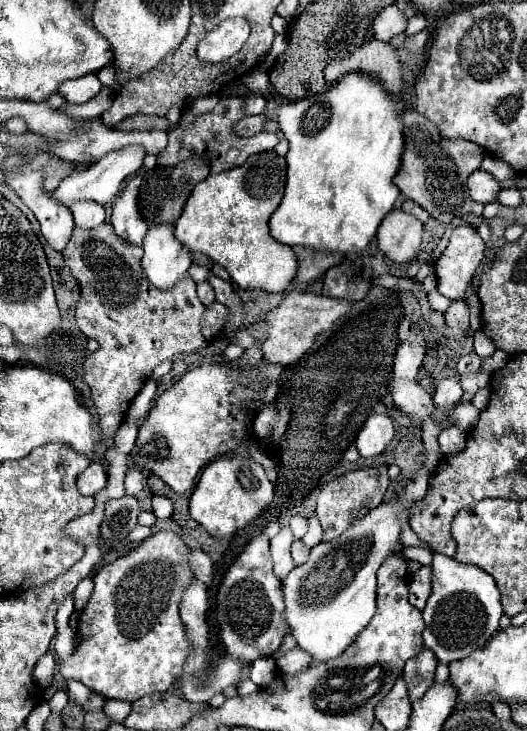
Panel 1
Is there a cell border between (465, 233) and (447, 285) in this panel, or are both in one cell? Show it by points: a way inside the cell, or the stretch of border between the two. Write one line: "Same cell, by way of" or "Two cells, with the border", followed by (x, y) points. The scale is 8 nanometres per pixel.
Same cell, by way of (463, 242), (454, 256)

